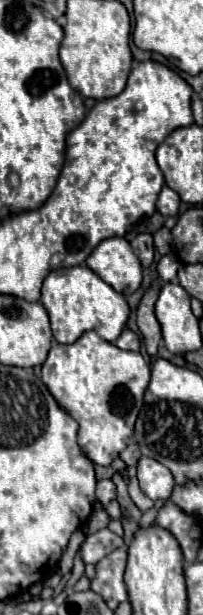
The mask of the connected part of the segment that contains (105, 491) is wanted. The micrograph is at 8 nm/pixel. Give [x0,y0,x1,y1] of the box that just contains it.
[96,479,116,505]

